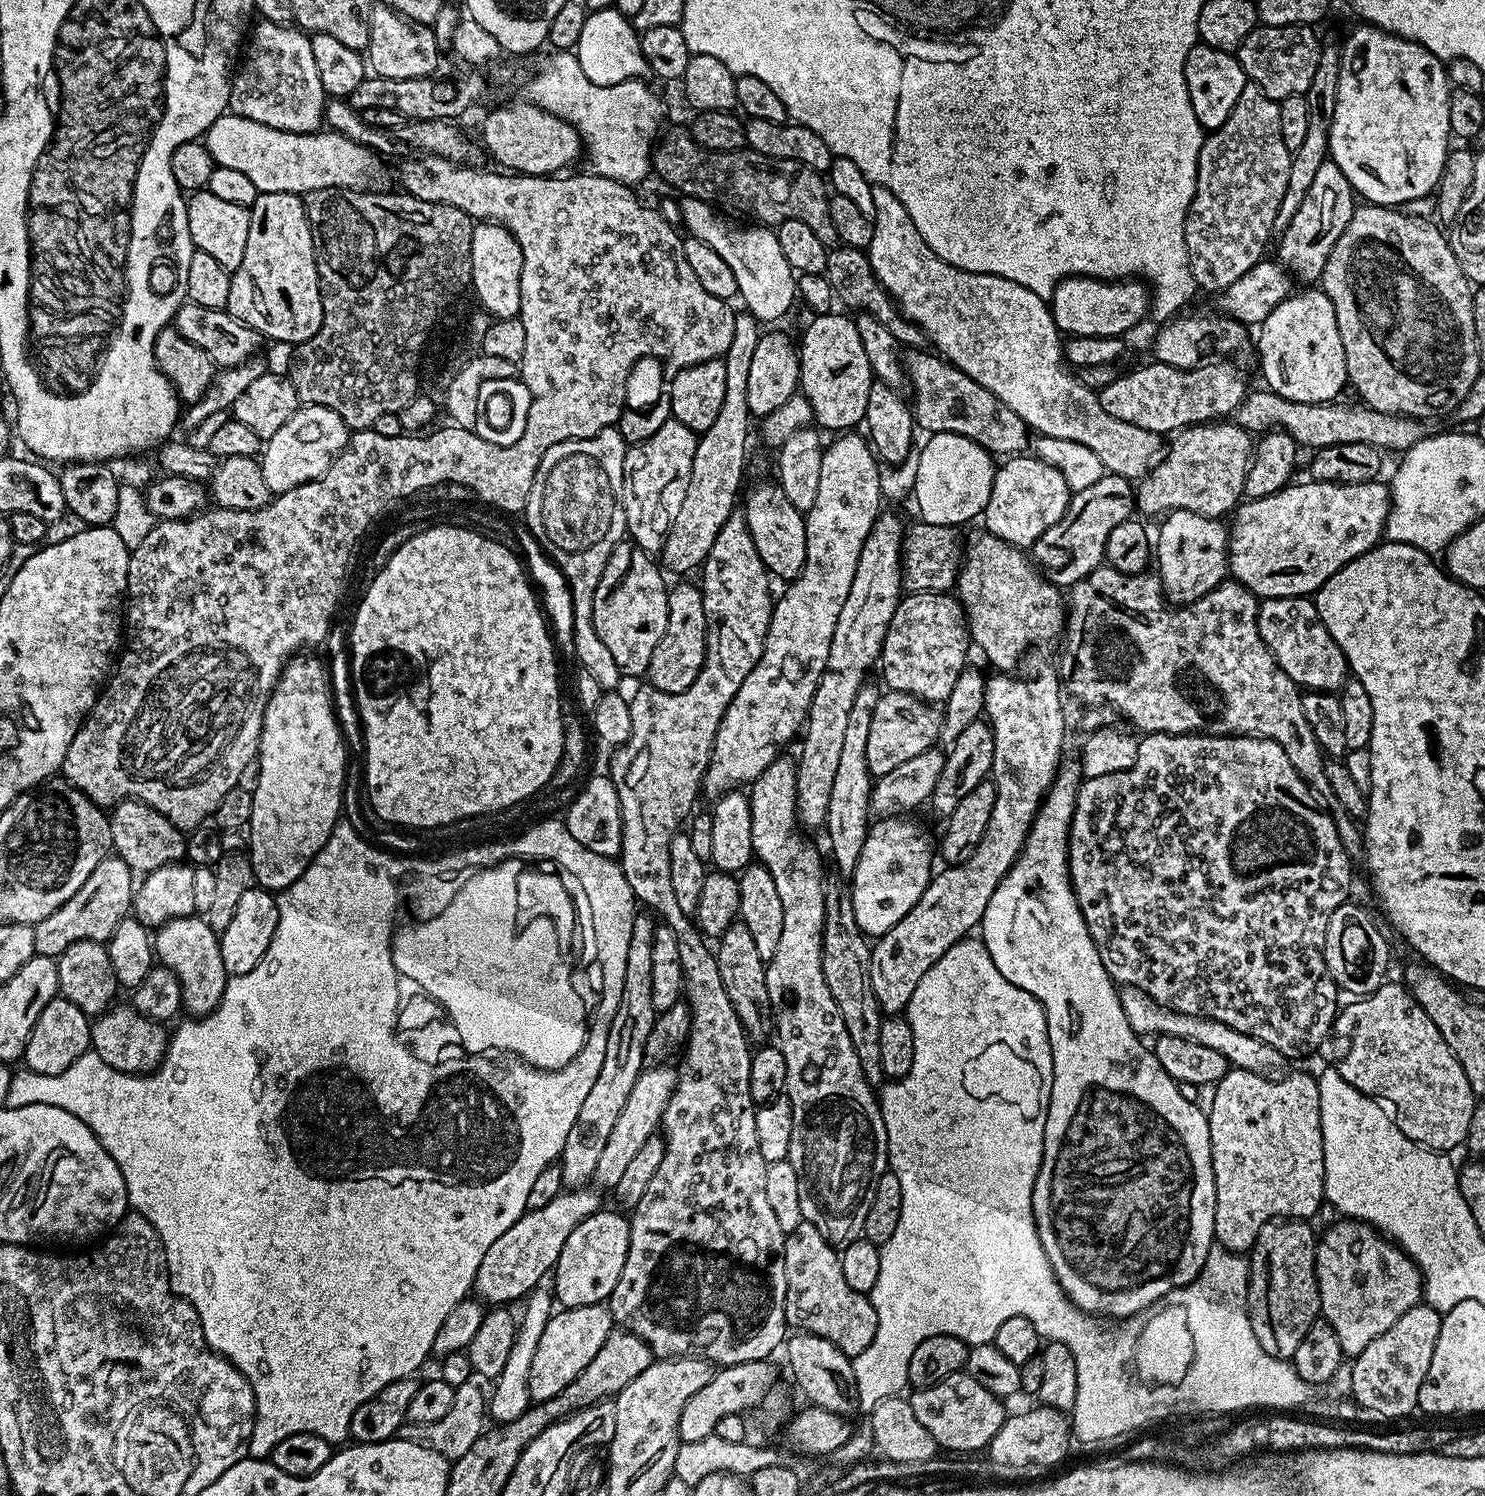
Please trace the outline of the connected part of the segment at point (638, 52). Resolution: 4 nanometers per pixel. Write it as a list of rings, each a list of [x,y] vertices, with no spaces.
[[[615,7],[595,9],[588,14],[574,54],[578,58],[583,74],[596,86],[618,85],[622,81],[643,79],[649,75],[639,33],[631,21]]]

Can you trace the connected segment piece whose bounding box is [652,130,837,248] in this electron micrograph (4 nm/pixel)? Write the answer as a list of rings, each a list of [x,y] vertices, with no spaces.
[[[688,130],[666,132],[659,137],[658,143],[652,149],[652,166],[655,175],[660,175],[670,187],[677,188],[681,197],[693,196],[724,210],[733,208],[736,212],[745,212],[748,216],[756,216],[755,219],[766,226],[775,226],[786,220],[803,222],[817,235],[818,240],[829,248],[837,243],[834,224],[830,221],[830,192],[821,173],[806,167],[799,160],[774,159],[760,156],[751,150],[715,152],[696,144],[691,131]]]

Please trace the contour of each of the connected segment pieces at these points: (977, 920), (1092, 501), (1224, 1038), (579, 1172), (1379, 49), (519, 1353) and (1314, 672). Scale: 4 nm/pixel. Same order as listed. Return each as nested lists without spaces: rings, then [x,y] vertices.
[[[1032,650],[1025,655],[1022,661],[1021,674],[992,674],[987,677],[984,686],[984,716],[986,722],[992,728],[994,734],[994,760],[992,762],[992,771],[990,773],[990,783],[996,788],[996,797],[994,798],[994,810],[990,810],[990,822],[986,822],[986,830],[982,834],[982,838],[977,842],[974,854],[970,854],[970,858],[966,858],[966,862],[944,866],[933,875],[932,881],[926,886],[926,890],[922,890],[922,898],[918,898],[918,902],[914,902],[914,910],[910,910],[910,914],[906,914],[898,922],[894,922],[894,926],[890,926],[890,930],[886,930],[886,934],[882,934],[875,943],[872,944],[872,957],[870,958],[870,986],[874,990],[874,998],[878,1002],[881,1013],[885,1017],[895,1016],[903,1013],[907,1009],[910,998],[914,994],[914,989],[918,987],[918,982],[922,982],[922,974],[926,974],[926,970],[930,970],[930,966],[934,966],[934,962],[938,962],[938,958],[942,958],[942,954],[946,954],[946,950],[950,950],[950,946],[954,946],[959,940],[965,939],[971,930],[979,929],[982,918],[986,914],[986,905],[990,903],[990,897],[993,896],[994,890],[998,890],[998,882],[1002,882],[1002,878],[1012,868],[1012,864],[1020,857],[1020,851],[1024,848],[1024,840],[1028,836],[1030,826],[1034,822],[1036,813],[1040,810],[1045,796],[1048,795],[1050,786],[1054,782],[1057,772],[1062,763],[1060,751],[1064,748],[1064,704],[1060,701],[1060,692],[1062,696],[1062,681],[1058,675],[1057,669],[1048,665],[1046,657],[1042,656],[1041,651]]]
[[[1106,474],[1094,486],[1072,492],[1066,510],[1046,534],[1037,538],[1030,556],[1041,572],[1057,586],[1077,584],[1086,574],[1105,563],[1104,547],[1114,526],[1129,519],[1134,512],[1134,484],[1125,476]]]
[[[1127,986],[1119,989],[1122,1010],[1126,1010],[1126,1022],[1141,1038],[1159,1038],[1173,1036],[1174,1038],[1190,1038],[1192,1042],[1199,1042],[1202,1046],[1210,1046],[1218,1050],[1228,1060],[1232,1068],[1241,1068],[1250,1074],[1276,1078],[1285,1071],[1286,1058],[1274,1046],[1262,1042],[1258,1038],[1250,1038],[1250,1034],[1242,1034],[1230,1026],[1226,1026],[1217,1020],[1208,1020],[1205,1016],[1190,1016],[1175,1012],[1169,1008],[1163,1008],[1158,1002],[1154,1002],[1142,990]]]
[[[638,915],[631,917],[632,933],[627,933],[627,944],[622,953],[622,975],[625,981],[622,998],[618,998],[618,1010],[614,1012],[614,1022],[610,1022],[606,1038],[606,1058],[602,1062],[602,1070],[598,1070],[598,1078],[590,1089],[590,1094],[586,1094],[586,1099],[578,1109],[578,1118],[574,1118],[574,1126],[570,1126],[570,1135],[566,1138],[566,1146],[558,1161],[564,1188],[568,1190],[583,1188],[593,1183],[598,1170],[598,1157],[606,1147],[614,1121],[618,1119],[618,1114],[622,1114],[622,1106],[626,1106],[626,1098],[630,1098],[634,1082],[638,1082],[641,1072],[646,1067],[646,1038],[650,1035],[650,1026],[654,1026],[658,1015],[652,997],[652,947],[658,924],[651,915]]]
[[[1364,22],[1359,25],[1348,37],[1340,48],[1340,73],[1338,74],[1338,106],[1334,106],[1334,122],[1328,132],[1328,151],[1330,158],[1346,174],[1353,193],[1363,198],[1370,204],[1382,204],[1385,206],[1408,206],[1411,200],[1420,200],[1424,195],[1435,193],[1440,176],[1444,173],[1444,163],[1450,151],[1450,85],[1448,83],[1448,70],[1445,61],[1438,59],[1430,50],[1426,50],[1421,44],[1415,44],[1393,32],[1385,32],[1383,28],[1373,28],[1371,24]]]
[[[541,1286],[529,1292],[526,1299],[523,1301],[524,1313],[519,1313],[518,1327],[516,1330],[516,1341],[514,1347],[510,1350],[510,1358],[506,1361],[506,1366],[502,1369],[502,1374],[496,1377],[490,1388],[488,1396],[488,1416],[491,1417],[497,1425],[509,1424],[519,1418],[523,1412],[530,1407],[532,1395],[528,1387],[530,1386],[530,1366],[534,1362],[534,1350],[538,1350],[538,1342],[542,1339],[542,1334],[546,1330],[546,1322],[552,1317],[554,1311],[554,1293],[551,1287]]]
[[[1269,596],[1259,601],[1260,609],[1256,625],[1258,634],[1262,634],[1262,642],[1274,654],[1278,666],[1286,670],[1286,674],[1294,683],[1299,684],[1301,689],[1314,692],[1331,692],[1344,687],[1345,680],[1349,679],[1350,669],[1348,659],[1342,654],[1338,642],[1332,640],[1332,635],[1326,630],[1322,618],[1318,614],[1315,603],[1306,596]]]

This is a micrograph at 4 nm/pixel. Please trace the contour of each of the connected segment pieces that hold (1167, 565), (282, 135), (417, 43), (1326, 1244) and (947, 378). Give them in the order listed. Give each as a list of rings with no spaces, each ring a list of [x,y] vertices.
[[[1190,510],[1169,512],[1160,522],[1160,533],[1154,536],[1154,564],[1160,567],[1160,585],[1173,605],[1194,602],[1224,583],[1229,575],[1227,523]]]
[[[225,114],[208,127],[202,143],[210,150],[213,165],[246,174],[254,182],[257,193],[307,194],[323,188],[376,190],[384,180],[381,157],[336,131],[283,132],[250,118]]]
[[[382,2],[373,3],[368,15],[370,42],[366,49],[366,64],[375,75],[390,78],[422,78],[431,76],[437,70],[442,54],[434,34],[427,24],[419,24],[400,16]]]
[[[1347,1218],[1337,1219],[1333,1228],[1328,1228],[1316,1241],[1316,1277],[1320,1291],[1320,1310],[1323,1319],[1338,1334],[1338,1346],[1342,1346],[1345,1357],[1354,1358],[1378,1338],[1378,1334],[1386,1334],[1406,1310],[1421,1303],[1424,1294],[1424,1280],[1416,1263],[1406,1253],[1393,1244],[1387,1236],[1377,1232],[1370,1224],[1360,1220]]]
[[[908,350],[903,353],[902,361],[907,383],[912,383],[910,407],[917,429],[925,433],[949,432],[962,434],[966,438],[976,440],[988,452],[1000,458],[1020,454],[1030,444],[1030,429],[1006,402],[1002,402],[986,386],[978,386],[974,378],[970,378],[962,370],[948,363],[935,351]]]

